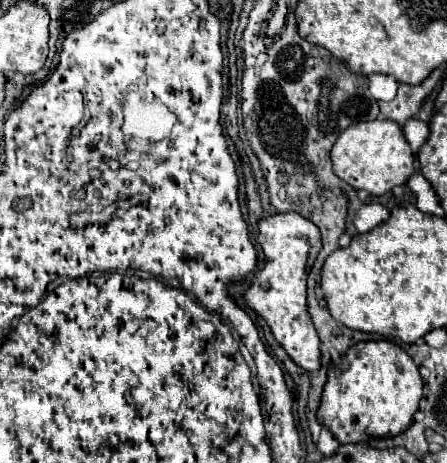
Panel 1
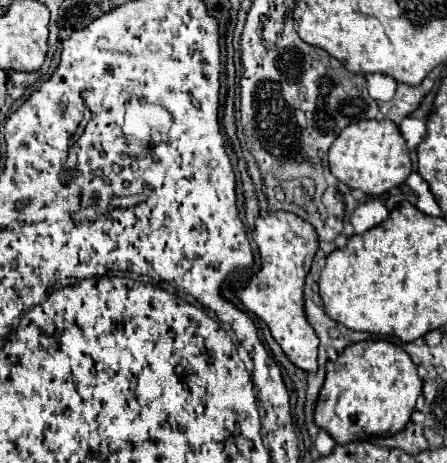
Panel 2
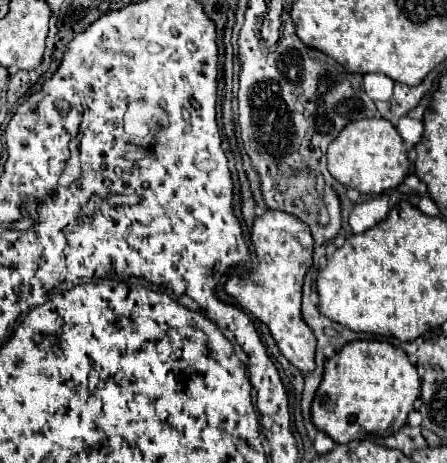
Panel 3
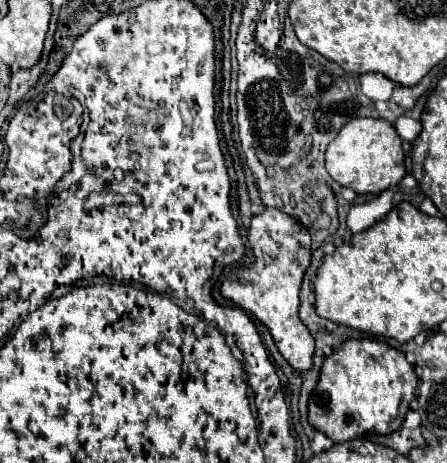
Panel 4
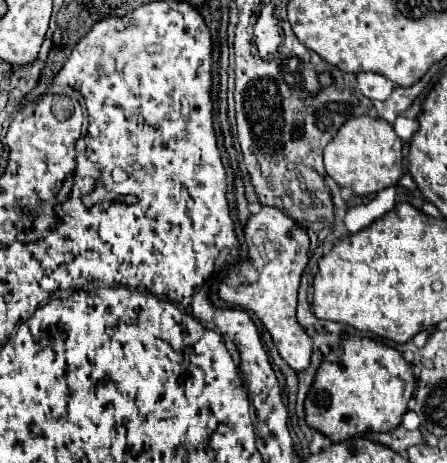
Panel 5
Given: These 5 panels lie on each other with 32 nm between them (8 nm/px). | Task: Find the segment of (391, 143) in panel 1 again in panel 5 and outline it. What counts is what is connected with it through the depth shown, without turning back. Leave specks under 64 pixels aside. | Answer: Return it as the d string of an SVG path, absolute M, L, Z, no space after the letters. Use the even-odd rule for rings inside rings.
M356 116L348 120L338 130L334 140L326 146L324 166L330 178L334 178L340 186L350 188L354 194L378 194L388 186L396 186L404 174L402 140L396 136L394 128L386 120L372 116Z

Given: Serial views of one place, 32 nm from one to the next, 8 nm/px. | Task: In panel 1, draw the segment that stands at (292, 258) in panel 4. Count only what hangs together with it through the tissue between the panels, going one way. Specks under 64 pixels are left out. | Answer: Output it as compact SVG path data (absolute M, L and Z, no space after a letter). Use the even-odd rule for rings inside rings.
M298 212L274 214L258 224L260 232L256 236L264 250L266 264L252 280L252 286L244 294L246 304L256 310L272 328L274 338L284 346L290 358L304 370L320 370L320 336L312 324L308 312L306 278L308 278L308 254L322 250L320 230L310 220L304 220Z

